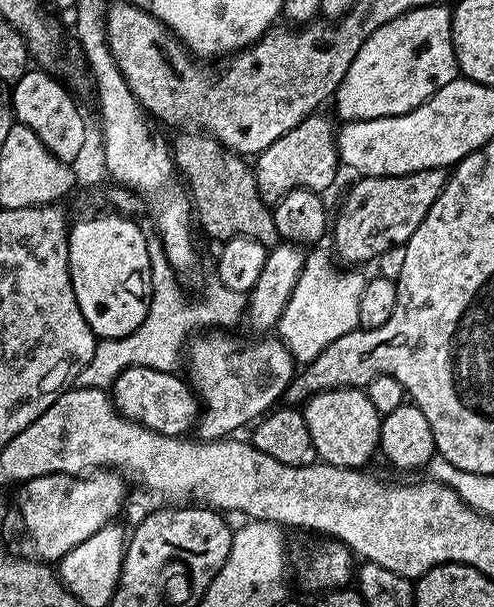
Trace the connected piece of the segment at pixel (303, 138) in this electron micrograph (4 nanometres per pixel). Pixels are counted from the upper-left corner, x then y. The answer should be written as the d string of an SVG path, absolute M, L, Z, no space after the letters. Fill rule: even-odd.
M324 113L308 115L290 133L278 137L274 145L260 152L254 159L254 170L258 181L258 193L262 201L274 205L294 189L310 189L327 192L327 187L336 179L336 167L341 166L340 155L336 151L336 131L334 123Z

